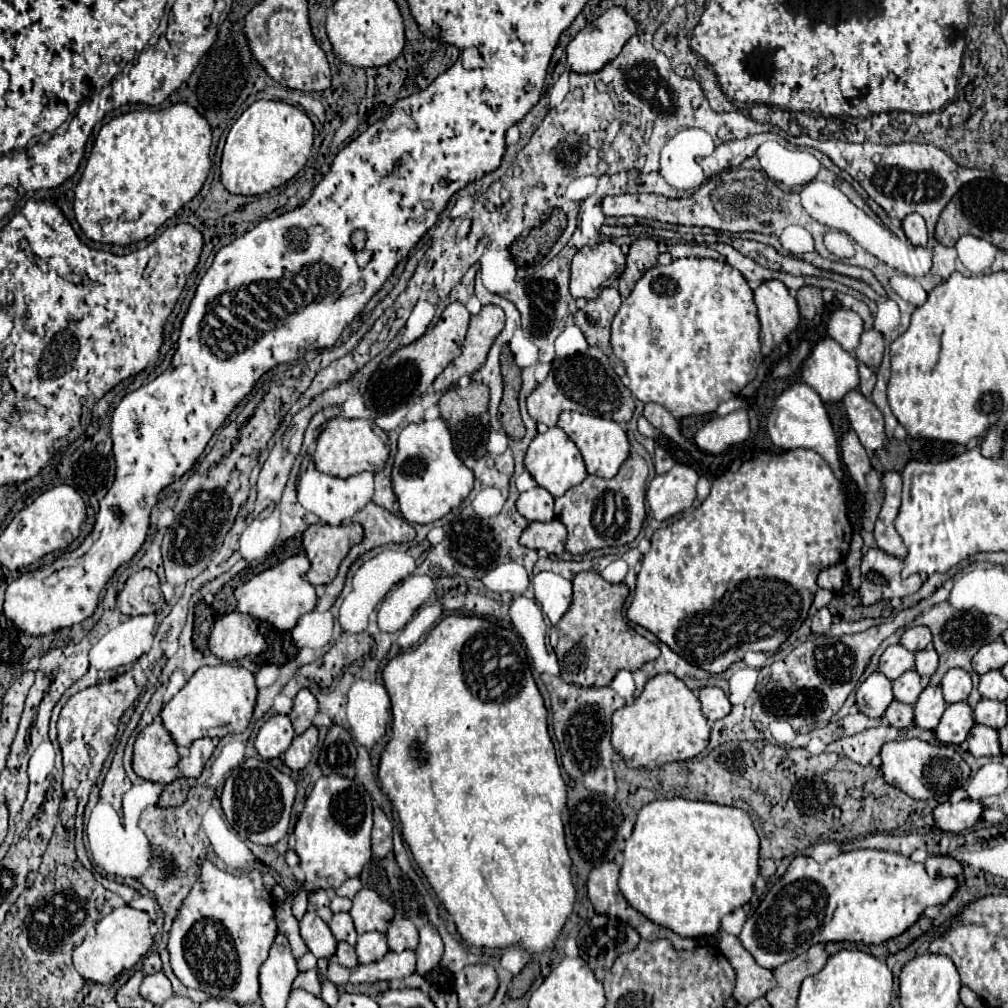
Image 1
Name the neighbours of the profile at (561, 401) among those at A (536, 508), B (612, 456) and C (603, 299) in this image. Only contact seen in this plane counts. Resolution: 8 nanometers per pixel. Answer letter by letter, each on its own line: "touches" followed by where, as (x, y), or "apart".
A: apart
B: touches (589, 414)
C: touches (608, 359)

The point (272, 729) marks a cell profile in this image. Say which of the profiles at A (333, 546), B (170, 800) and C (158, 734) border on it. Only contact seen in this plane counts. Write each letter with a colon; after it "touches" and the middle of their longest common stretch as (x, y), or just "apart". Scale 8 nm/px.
A: apart
B: apart
C: apart

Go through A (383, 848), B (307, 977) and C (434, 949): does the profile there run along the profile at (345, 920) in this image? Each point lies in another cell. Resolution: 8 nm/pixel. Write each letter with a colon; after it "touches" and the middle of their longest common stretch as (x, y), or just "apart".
A: apart
B: apart
C: apart

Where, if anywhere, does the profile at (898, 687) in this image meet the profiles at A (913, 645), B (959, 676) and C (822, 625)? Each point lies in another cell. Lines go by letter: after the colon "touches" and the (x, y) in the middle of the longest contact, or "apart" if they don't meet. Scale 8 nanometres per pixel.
A: apart
B: apart
C: apart

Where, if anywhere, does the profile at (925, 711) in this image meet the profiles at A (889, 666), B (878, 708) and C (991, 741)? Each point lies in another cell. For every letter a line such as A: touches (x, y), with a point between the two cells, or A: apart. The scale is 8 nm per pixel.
A: apart
B: apart
C: apart

